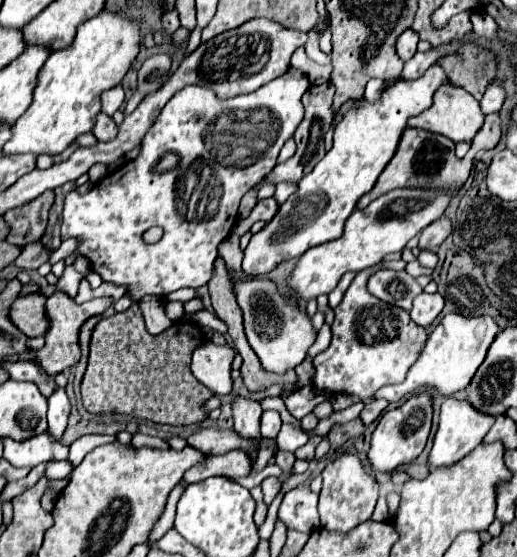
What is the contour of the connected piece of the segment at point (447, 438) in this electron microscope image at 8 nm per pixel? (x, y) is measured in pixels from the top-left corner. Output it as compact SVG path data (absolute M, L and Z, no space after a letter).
M445 399L445 403L441 405L441 415L439 415L439 427L433 439L433 447L427 459L429 469L439 469L439 467L449 467L457 461L461 461L467 453L471 453L487 435L487 431L491 429L495 417L485 417L485 413L477 413L469 401L457 401L457 399Z

